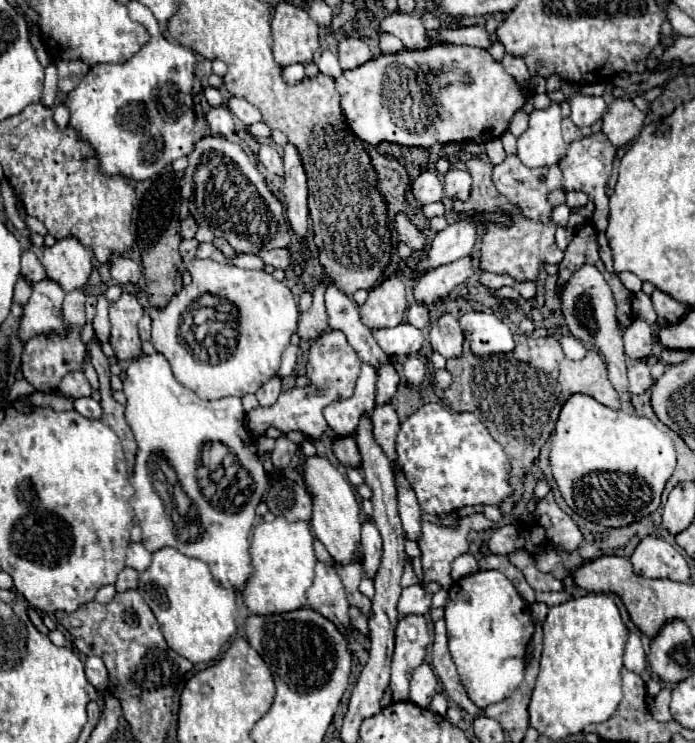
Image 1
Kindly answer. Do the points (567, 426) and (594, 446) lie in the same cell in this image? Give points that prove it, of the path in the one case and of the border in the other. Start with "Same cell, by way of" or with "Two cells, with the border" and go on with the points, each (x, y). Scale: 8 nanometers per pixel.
Same cell, by way of (568, 423)

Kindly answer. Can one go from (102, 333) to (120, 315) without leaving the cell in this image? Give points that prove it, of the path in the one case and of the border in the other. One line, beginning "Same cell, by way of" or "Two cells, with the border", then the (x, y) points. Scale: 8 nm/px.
Two cells, with the border (110, 303), (110, 309), (108, 311), (108, 317), (111, 323), (110, 343)

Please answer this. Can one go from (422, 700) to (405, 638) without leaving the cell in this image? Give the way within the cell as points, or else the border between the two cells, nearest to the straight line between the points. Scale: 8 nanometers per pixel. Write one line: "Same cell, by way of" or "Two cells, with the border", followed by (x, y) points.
Two cells, with the border (408, 701), (412, 671), (415, 670), (417, 666), (420, 666), (422, 663), (427, 661)

